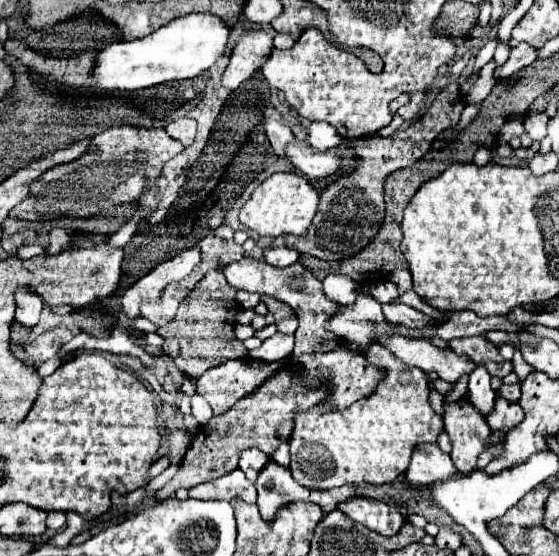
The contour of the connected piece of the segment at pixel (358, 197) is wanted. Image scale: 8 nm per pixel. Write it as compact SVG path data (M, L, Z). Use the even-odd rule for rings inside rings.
M451 83L431 103L429 111L415 123L411 123L407 129L397 131L395 135L387 137L375 135L369 138L359 138L348 141L349 146L355 149L355 171L349 175L340 176L337 181L329 183L321 193L319 209L313 219L313 225L309 227L307 235L295 237L295 235L281 235L271 245L273 247L289 247L299 253L307 253L325 261L341 261L347 257L357 255L371 243L371 239L379 233L383 215L385 215L385 201L383 201L383 185L387 175L391 175L397 169L409 167L415 161L419 161L431 141L449 127L455 127L459 123L461 111L465 107L463 95L459 93L459 85Z

